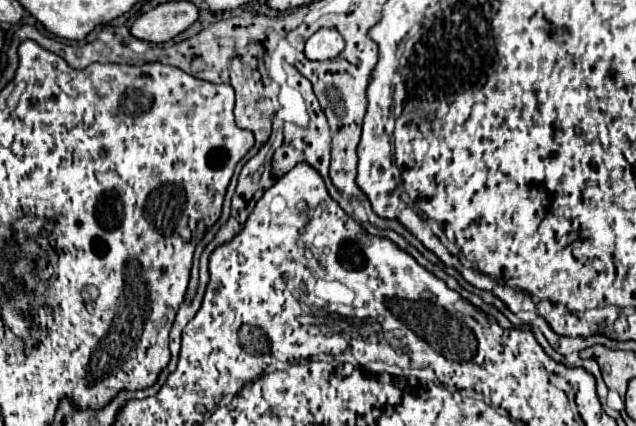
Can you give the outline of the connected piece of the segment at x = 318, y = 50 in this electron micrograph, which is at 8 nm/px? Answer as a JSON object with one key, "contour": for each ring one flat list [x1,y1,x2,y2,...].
{"contour":[[320,29,306,41,304,55,310,61,332,61,344,47,344,39,336,29]]}

